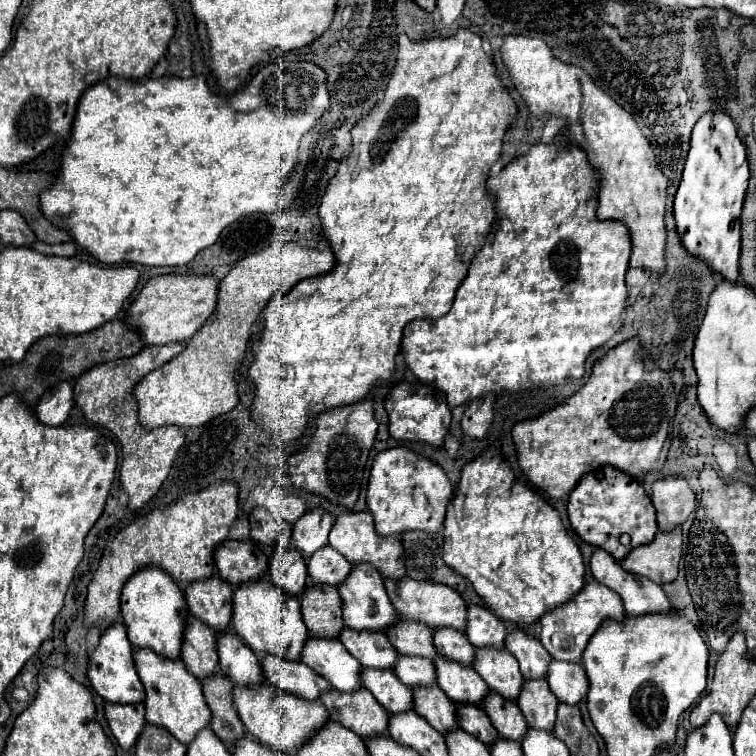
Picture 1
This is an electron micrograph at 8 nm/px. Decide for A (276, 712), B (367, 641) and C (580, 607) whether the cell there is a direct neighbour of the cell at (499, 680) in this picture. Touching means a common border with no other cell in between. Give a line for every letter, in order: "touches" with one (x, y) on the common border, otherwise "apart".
A: apart
B: apart
C: apart

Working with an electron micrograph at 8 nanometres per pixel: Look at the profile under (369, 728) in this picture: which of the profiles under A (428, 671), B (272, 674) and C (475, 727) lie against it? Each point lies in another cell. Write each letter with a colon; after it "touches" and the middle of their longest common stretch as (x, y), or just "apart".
A: apart
B: touches (324, 692)
C: apart

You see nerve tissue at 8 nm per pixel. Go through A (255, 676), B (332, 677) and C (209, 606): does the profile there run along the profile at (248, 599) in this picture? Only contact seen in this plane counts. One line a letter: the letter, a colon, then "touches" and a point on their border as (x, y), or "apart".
A: touches (244, 642)
B: touches (302, 647)
C: touches (232, 607)

